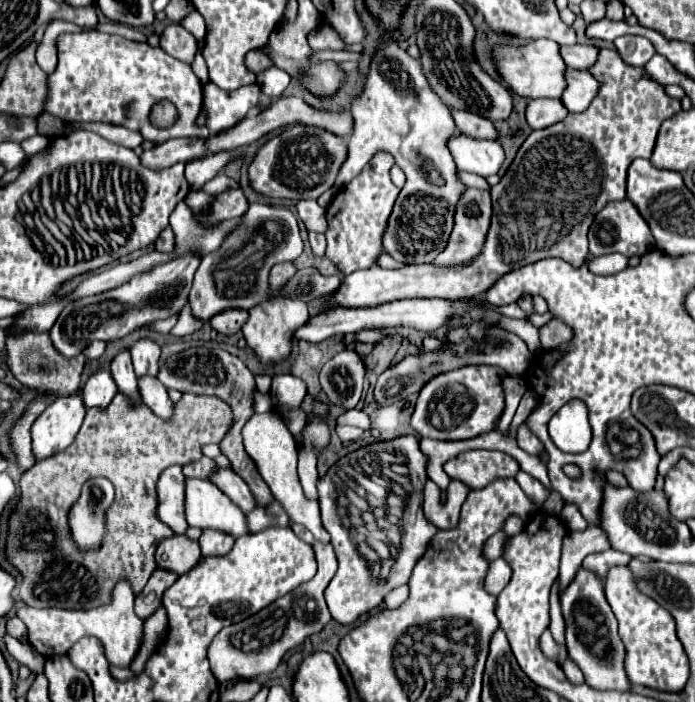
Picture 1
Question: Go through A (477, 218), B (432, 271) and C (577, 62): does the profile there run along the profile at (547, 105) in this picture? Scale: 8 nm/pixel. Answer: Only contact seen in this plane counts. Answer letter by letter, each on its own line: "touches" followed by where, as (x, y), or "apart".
A: apart
B: touches (552, 124)
C: apart

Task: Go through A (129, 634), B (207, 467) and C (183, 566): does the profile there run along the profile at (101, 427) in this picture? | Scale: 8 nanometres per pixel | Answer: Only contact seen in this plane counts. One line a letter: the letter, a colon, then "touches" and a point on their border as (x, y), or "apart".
A: touches (87, 609)
B: touches (192, 461)
C: touches (156, 548)

